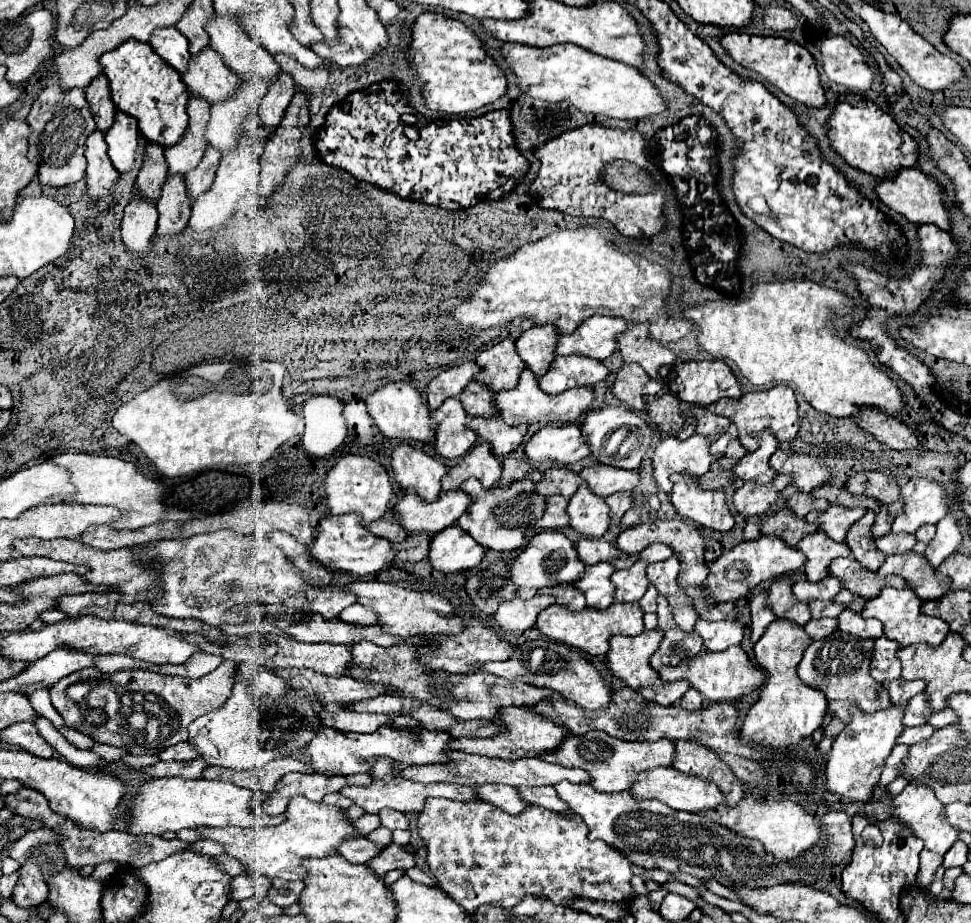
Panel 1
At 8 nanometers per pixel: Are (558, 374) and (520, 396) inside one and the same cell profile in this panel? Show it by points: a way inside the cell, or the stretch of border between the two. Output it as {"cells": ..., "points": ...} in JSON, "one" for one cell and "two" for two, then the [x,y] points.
{"cells":"two","points":[[538,380],[538,384],[541,388],[541,391],[550,396],[557,396],[561,393],[568,392],[569,389],[574,388],[593,388]]}

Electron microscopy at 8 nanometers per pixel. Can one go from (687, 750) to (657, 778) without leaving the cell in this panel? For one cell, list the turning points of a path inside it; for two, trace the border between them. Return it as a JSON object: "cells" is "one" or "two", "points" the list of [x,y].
{"cells":"two","points":[[672,766],[681,773],[700,777],[705,781],[712,781],[714,786],[717,786],[719,791],[725,796],[726,801],[724,804]]}

